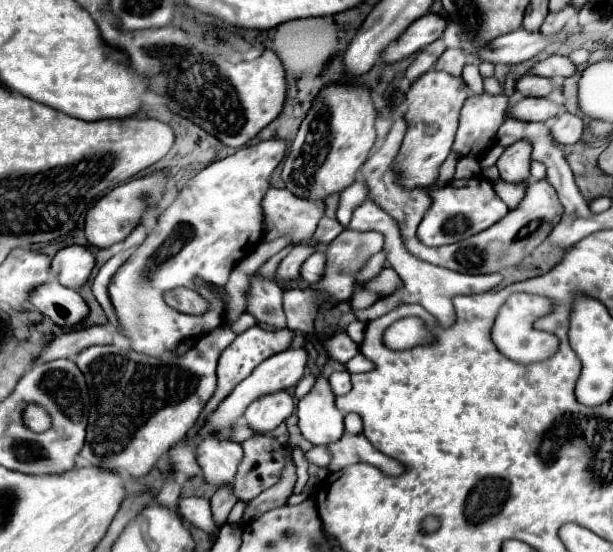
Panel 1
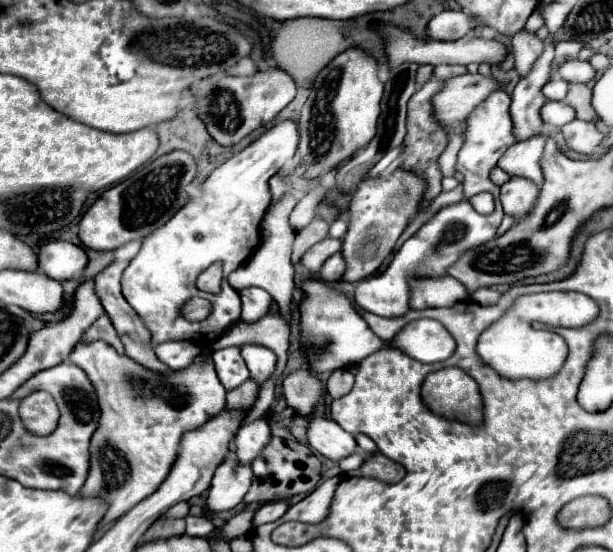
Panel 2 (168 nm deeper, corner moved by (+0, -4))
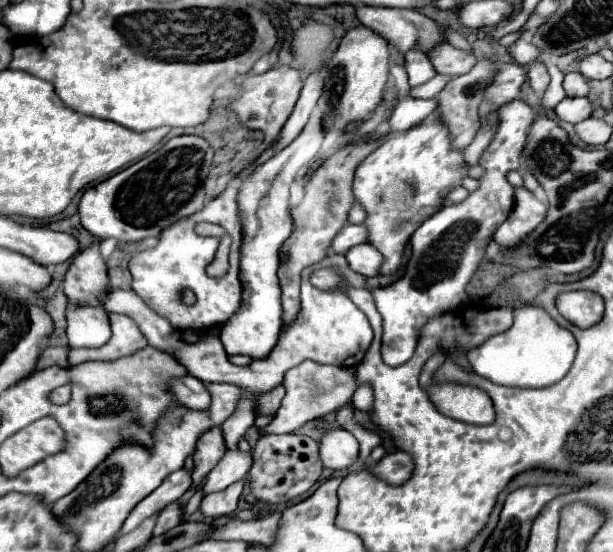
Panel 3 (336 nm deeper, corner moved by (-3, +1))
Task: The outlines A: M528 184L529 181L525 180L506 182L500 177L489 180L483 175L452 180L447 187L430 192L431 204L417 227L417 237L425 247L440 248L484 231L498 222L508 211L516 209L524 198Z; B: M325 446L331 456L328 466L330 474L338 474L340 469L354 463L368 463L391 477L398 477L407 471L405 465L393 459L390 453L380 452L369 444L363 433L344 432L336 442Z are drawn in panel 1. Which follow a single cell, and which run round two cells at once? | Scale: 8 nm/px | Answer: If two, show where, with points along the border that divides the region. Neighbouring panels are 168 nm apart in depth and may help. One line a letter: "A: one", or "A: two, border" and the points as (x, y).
A: two, border (491, 180), (491, 187), (509, 210)
B: one

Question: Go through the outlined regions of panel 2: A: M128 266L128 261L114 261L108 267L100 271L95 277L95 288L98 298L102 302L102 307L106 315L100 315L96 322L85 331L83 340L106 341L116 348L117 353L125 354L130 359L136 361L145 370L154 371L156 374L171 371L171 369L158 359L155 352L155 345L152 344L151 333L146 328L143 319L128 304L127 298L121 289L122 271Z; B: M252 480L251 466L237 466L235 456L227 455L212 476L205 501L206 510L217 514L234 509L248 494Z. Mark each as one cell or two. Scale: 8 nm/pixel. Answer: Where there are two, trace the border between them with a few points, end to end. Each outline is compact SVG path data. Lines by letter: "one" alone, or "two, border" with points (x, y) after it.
A: two, border (107, 313), (116, 333), (125, 353)
B: one

